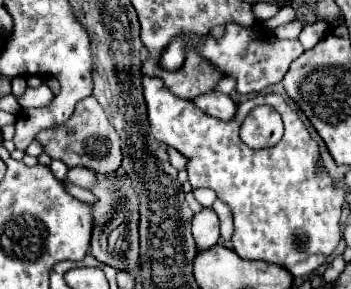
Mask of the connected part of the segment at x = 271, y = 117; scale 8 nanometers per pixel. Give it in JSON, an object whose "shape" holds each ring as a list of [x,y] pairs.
{"shape":[[[268,105],[256,107],[244,119],[240,127],[240,137],[252,149],[272,147],[282,137],[282,119]]]}

